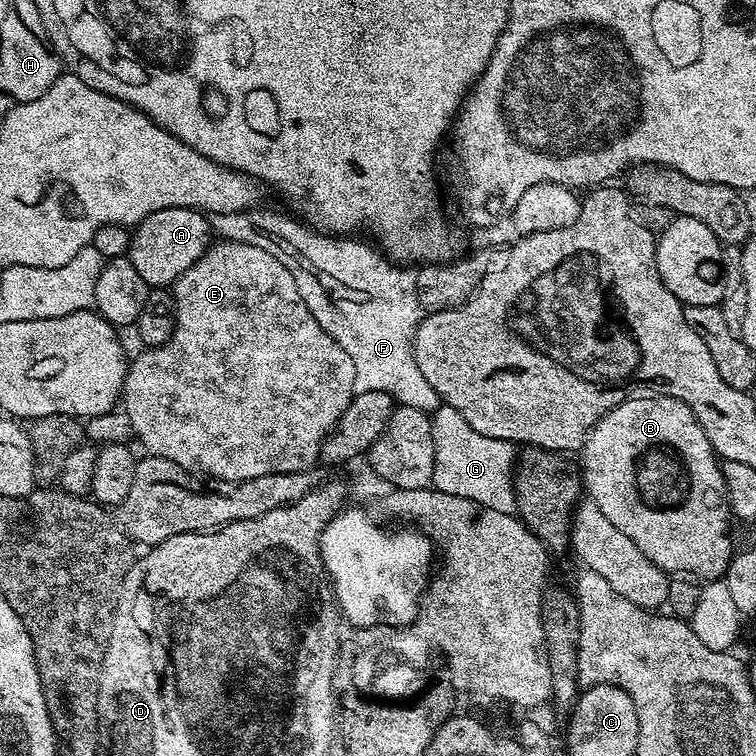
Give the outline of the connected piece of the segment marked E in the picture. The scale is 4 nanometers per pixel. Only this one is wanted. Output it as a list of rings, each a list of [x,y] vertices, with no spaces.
[[[220,240],[209,244],[207,250],[188,270],[171,285],[171,294],[176,299],[176,325],[174,334],[164,344],[156,348],[145,347],[141,356],[132,356],[128,365],[128,373],[124,379],[122,410],[130,418],[135,439],[145,453],[166,458],[183,468],[184,471],[197,477],[213,476],[216,482],[235,482],[262,478],[262,474],[286,474],[287,472],[307,472],[312,463],[320,460],[320,447],[326,434],[342,418],[342,410],[350,406],[354,390],[354,362],[350,362],[350,354],[322,330],[318,318],[310,314],[306,302],[302,302],[302,294],[298,294],[298,286],[290,270],[274,258],[274,254],[266,254],[266,250],[258,250],[258,246],[246,246],[242,242]]]

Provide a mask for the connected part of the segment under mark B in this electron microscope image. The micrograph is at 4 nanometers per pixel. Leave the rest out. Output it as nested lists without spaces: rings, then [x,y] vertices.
[[[659,394],[633,395],[631,398],[622,401],[618,406],[614,406],[614,410],[607,412],[588,431],[588,436],[584,440],[582,449],[583,456],[582,488],[587,499],[594,501],[598,506],[598,510],[602,510],[602,514],[606,514],[606,518],[610,518],[610,522],[614,522],[614,526],[618,526],[618,530],[622,530],[622,534],[626,534],[626,538],[630,538],[630,542],[634,542],[634,546],[638,546],[638,550],[642,550],[642,554],[646,554],[646,558],[650,558],[650,562],[654,562],[654,566],[658,566],[669,574],[687,574],[700,582],[718,580],[725,575],[728,564],[731,563],[734,555],[732,540],[728,537],[730,509],[726,482],[720,469],[721,461],[716,453],[712,451],[710,442],[704,433],[704,427],[700,425],[698,418],[694,418],[694,410],[690,410],[690,406],[686,406],[686,402],[682,402],[673,396]]]

